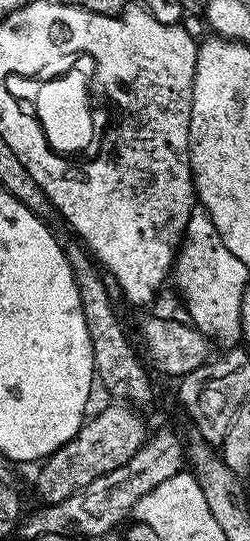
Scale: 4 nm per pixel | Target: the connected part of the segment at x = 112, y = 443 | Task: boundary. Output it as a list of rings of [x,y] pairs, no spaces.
[[[129,404],[113,405],[117,406],[109,406],[106,410],[99,411],[94,418],[92,415],[73,439],[40,463],[37,494],[42,498],[42,503],[59,502],[73,496],[99,476],[107,476],[115,468],[127,464],[147,442],[145,422],[133,411],[136,409]]]

